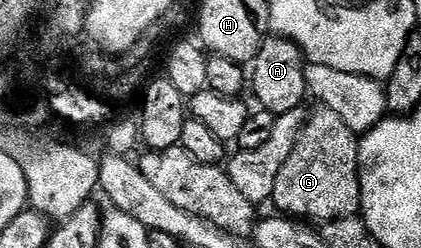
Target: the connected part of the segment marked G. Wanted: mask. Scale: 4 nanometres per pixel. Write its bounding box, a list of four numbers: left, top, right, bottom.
[272,108,361,224]

